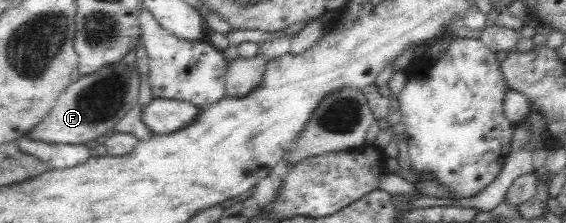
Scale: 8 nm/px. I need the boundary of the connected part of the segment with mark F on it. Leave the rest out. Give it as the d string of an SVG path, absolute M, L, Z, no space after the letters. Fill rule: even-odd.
M123 59L112 63L107 63L97 69L94 73L81 75L77 81L70 82L59 98L54 102L52 109L48 115L37 123L28 133L31 139L37 141L46 141L54 144L86 144L86 141L96 140L97 137L107 135L110 130L114 130L116 123L120 121L128 113L128 111L136 107L138 99L140 99L140 72L135 68L129 68L128 63Z

